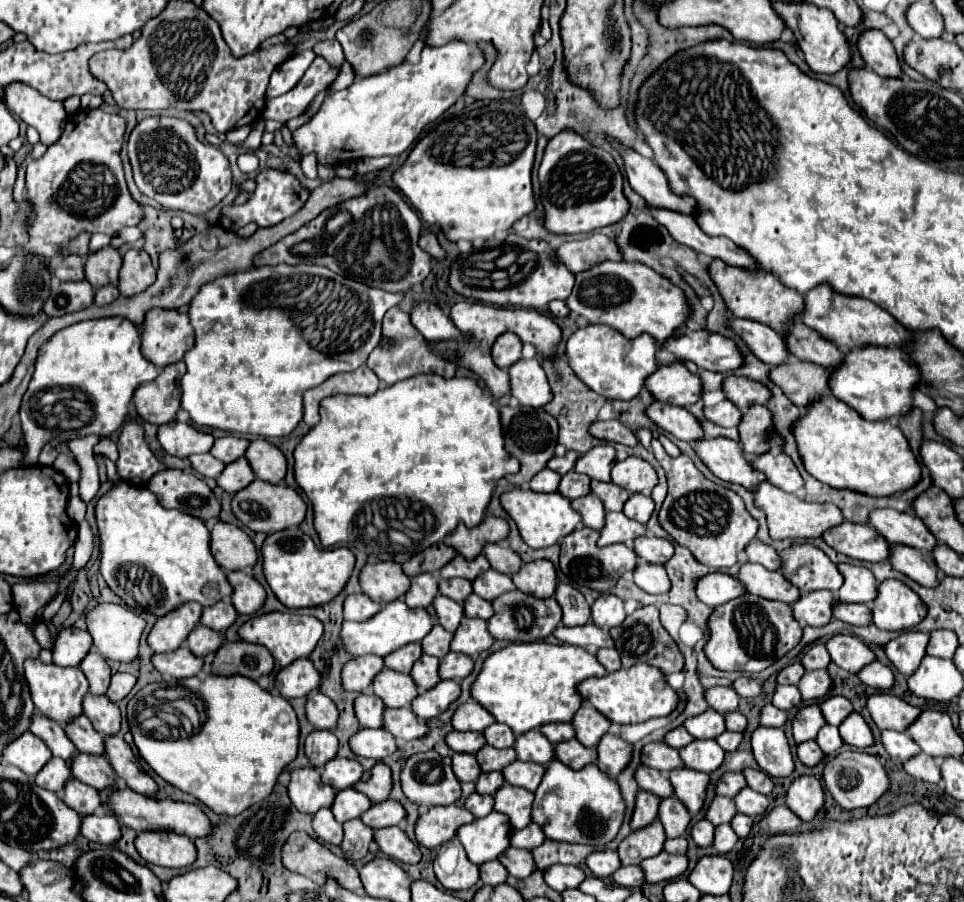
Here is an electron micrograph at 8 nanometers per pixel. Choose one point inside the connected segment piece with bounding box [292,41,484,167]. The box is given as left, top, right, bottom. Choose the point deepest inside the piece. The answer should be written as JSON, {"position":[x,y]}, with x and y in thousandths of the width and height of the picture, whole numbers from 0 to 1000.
{"position":[397,126]}

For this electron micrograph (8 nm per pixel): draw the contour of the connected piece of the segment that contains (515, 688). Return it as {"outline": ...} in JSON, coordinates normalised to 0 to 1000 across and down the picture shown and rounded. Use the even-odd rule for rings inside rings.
{"outline":[[[564,711],[529,713],[512,722],[490,757],[490,775],[508,788],[517,802],[527,804],[535,815],[564,802],[593,799],[604,773],[598,759],[610,751],[624,751],[629,742],[604,717],[571,715]]]}

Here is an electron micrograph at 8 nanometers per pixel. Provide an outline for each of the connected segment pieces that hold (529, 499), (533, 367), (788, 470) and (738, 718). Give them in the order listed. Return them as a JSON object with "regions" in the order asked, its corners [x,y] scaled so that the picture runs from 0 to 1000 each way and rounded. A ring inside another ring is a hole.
{"regions":[[[[535,540],[523,547],[519,551],[519,558],[521,558],[521,564],[533,575],[544,602],[554,609],[579,602],[585,593],[593,591],[602,580],[602,571],[591,562],[591,555],[581,547],[556,547],[550,542]]],[[[539,398],[529,409],[529,438],[535,440],[541,449],[560,453],[573,442],[566,414],[560,407],[558,398]]],[[[790,502],[780,511],[780,518],[784,522],[790,522],[795,527],[795,533],[809,540],[811,544],[826,547],[832,542],[834,533],[822,513],[822,509],[813,502],[801,504],[801,502]]],[[[757,788],[751,793],[753,808],[757,810],[772,810],[774,808],[774,795],[768,788]]]]}

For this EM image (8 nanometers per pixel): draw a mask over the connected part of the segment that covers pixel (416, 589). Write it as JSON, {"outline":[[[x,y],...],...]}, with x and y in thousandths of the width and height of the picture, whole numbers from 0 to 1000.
{"outline":[[[436,635],[427,640],[425,655],[419,660],[423,673],[444,673],[454,657],[454,642],[448,635]]]}

